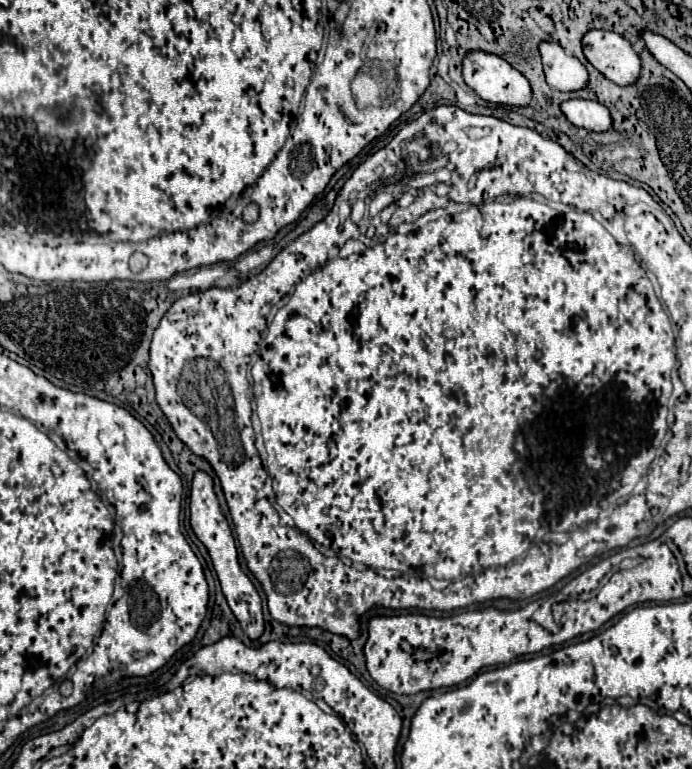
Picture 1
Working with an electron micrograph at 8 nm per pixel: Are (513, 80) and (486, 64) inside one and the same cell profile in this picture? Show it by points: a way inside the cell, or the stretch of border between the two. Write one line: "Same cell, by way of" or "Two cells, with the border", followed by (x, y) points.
Same cell, by way of (497, 76)

